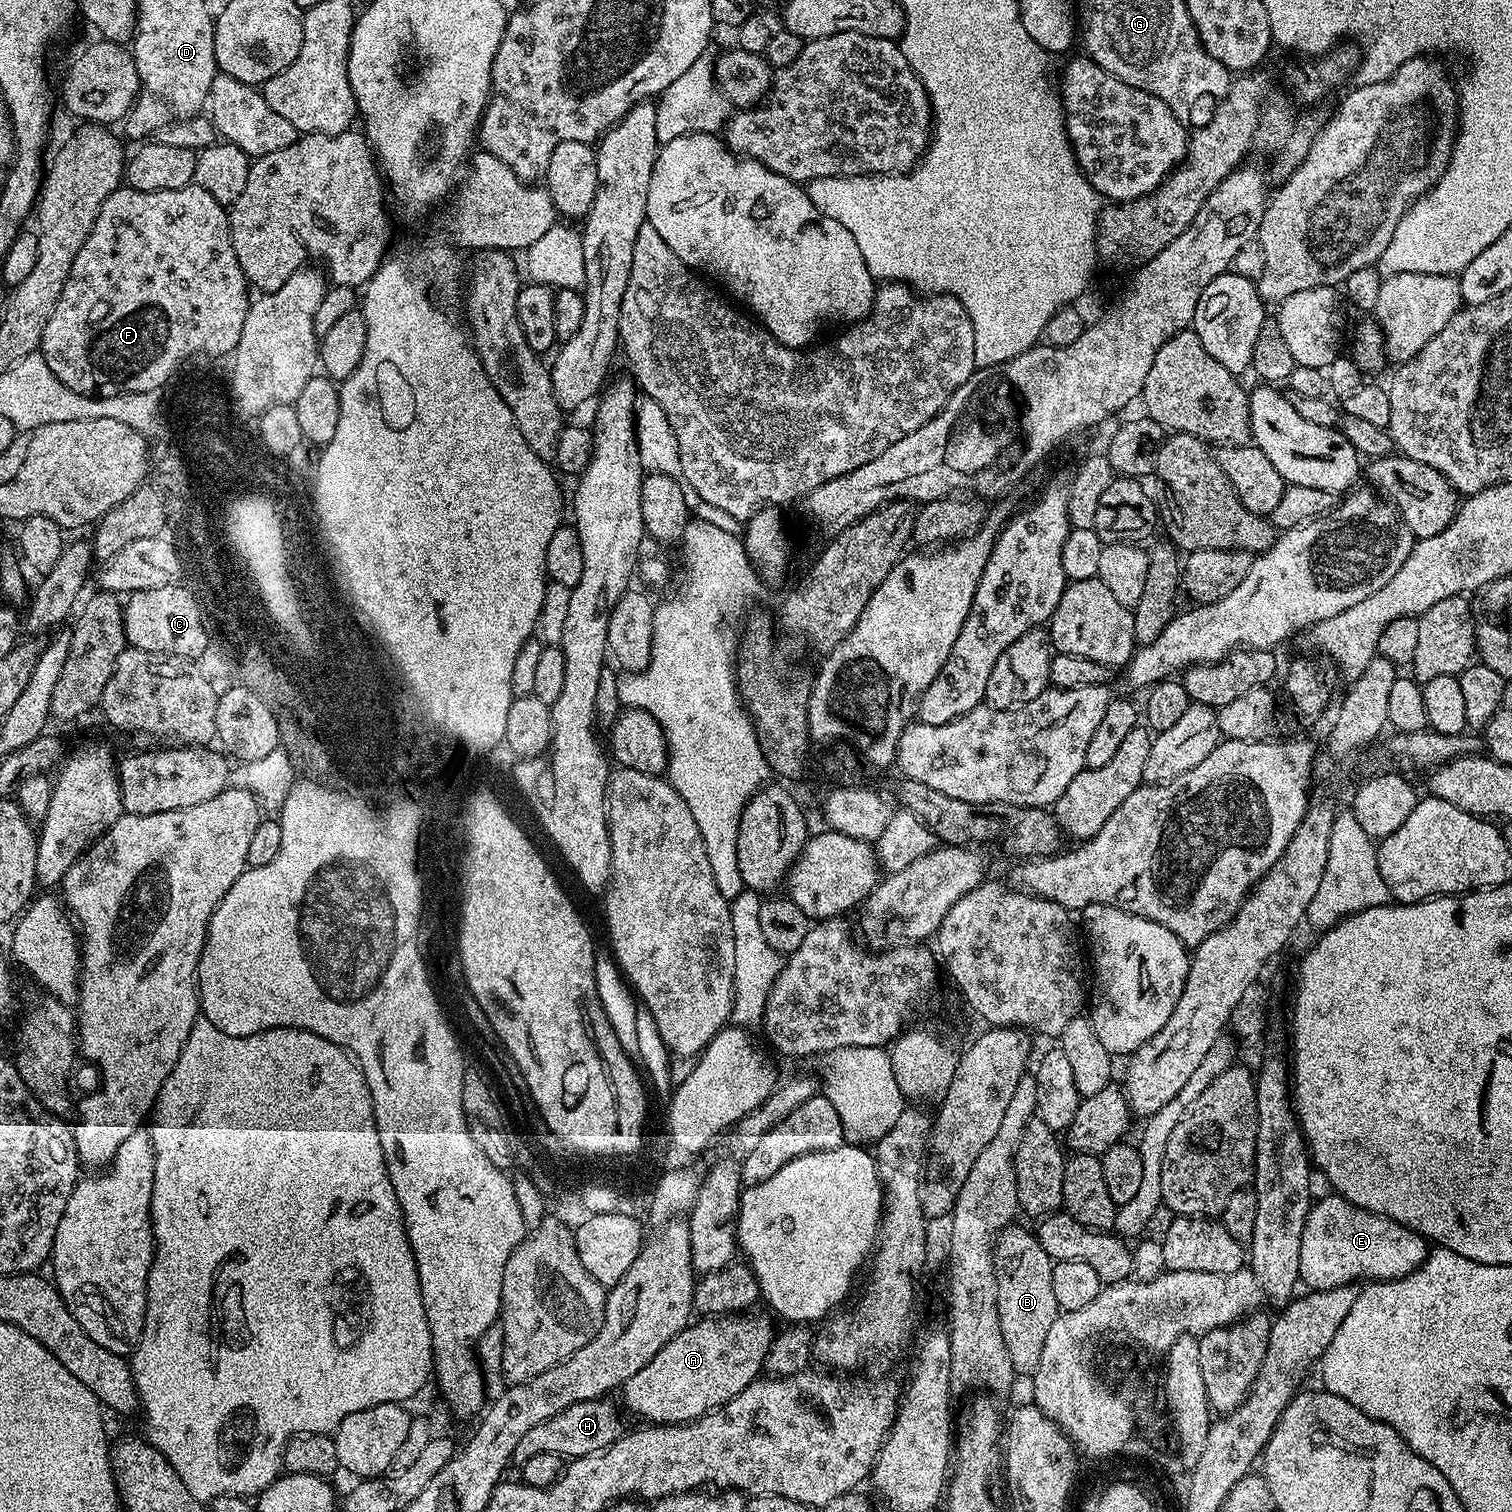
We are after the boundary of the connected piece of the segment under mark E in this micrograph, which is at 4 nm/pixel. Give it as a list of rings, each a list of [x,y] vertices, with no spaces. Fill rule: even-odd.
[[[1331,1194],[1315,1201],[1302,1230],[1302,1252],[1298,1258],[1300,1284],[1313,1292],[1334,1290],[1357,1282],[1400,1280],[1423,1264],[1429,1241],[1414,1230],[1369,1208],[1354,1206],[1345,1196]]]

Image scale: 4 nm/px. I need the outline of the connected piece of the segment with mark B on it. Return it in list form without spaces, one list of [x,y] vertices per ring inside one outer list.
[[[1009,1226],[996,1235],[992,1246],[992,1265],[998,1288],[998,1322],[1002,1326],[1002,1342],[1010,1354],[1013,1373],[1036,1371],[1046,1334],[1054,1326],[1061,1310],[1054,1302],[1054,1261],[1042,1250],[1040,1241],[1031,1231]]]

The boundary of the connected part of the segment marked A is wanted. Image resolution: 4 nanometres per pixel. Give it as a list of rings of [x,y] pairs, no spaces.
[[[733,1314],[730,1316],[718,1316],[715,1318],[700,1318],[689,1323],[634,1378],[630,1378],[622,1385],[624,1392],[623,1407],[633,1412],[636,1416],[641,1416],[641,1421],[649,1425],[658,1424],[687,1424],[690,1420],[699,1420],[714,1408],[720,1408],[730,1398],[734,1398],[746,1386],[750,1386],[752,1381],[761,1375],[765,1367],[765,1360],[768,1351],[771,1350],[774,1330],[772,1330],[771,1315],[752,1316],[753,1314]]]

